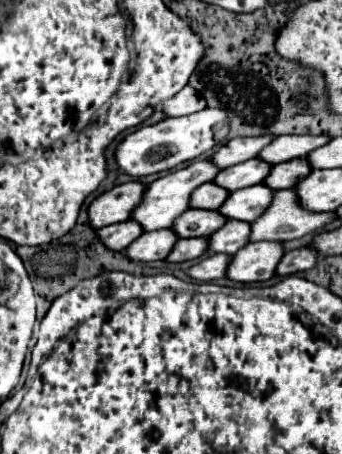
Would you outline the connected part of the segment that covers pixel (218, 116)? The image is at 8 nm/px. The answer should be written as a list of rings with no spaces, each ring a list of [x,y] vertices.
[[[206,107],[192,115],[184,117],[168,117],[156,125],[142,127],[130,133],[116,149],[118,167],[122,173],[132,177],[146,177],[160,171],[170,171],[184,161],[192,161],[202,153],[210,151],[214,145],[224,141],[230,133],[230,117],[224,109]]]

